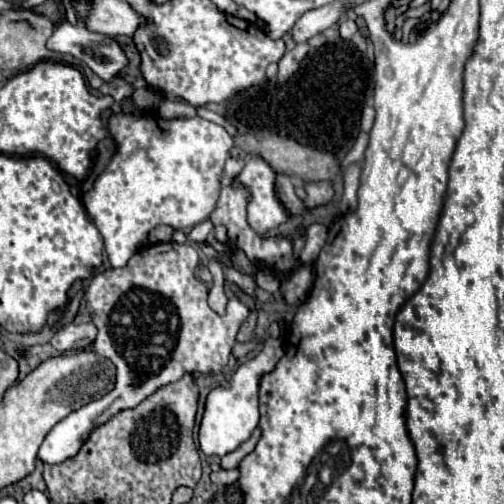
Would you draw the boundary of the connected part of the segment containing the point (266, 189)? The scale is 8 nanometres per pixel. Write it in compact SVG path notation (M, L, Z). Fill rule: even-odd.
M250 155L236 183L244 183L252 191L252 201L248 203L248 223L258 233L268 233L288 219L288 211L276 199L274 171L260 159L260 155Z

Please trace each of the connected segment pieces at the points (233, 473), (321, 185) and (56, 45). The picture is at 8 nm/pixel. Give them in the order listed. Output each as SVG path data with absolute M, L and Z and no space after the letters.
M234 468L232 470L219 470L212 471L210 474L210 479L212 479L212 483L214 485L232 485L236 479L240 477L240 472L238 468Z
M318 181L318 183L306 183L304 185L308 197L306 197L306 207L312 209L312 207L318 207L318 205L324 205L332 199L334 191L332 191L332 185L328 181Z
M68 21L60 23L46 41L46 47L82 59L104 81L116 77L118 71L128 63L116 41L102 33L90 33L82 21L78 21L76 27Z

